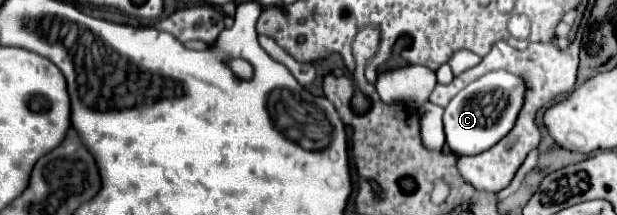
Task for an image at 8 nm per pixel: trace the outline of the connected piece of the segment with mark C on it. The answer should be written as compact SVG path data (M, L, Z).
M490 71L466 85L444 111L446 145L456 155L478 155L494 147L514 127L524 105L526 81L510 71Z

